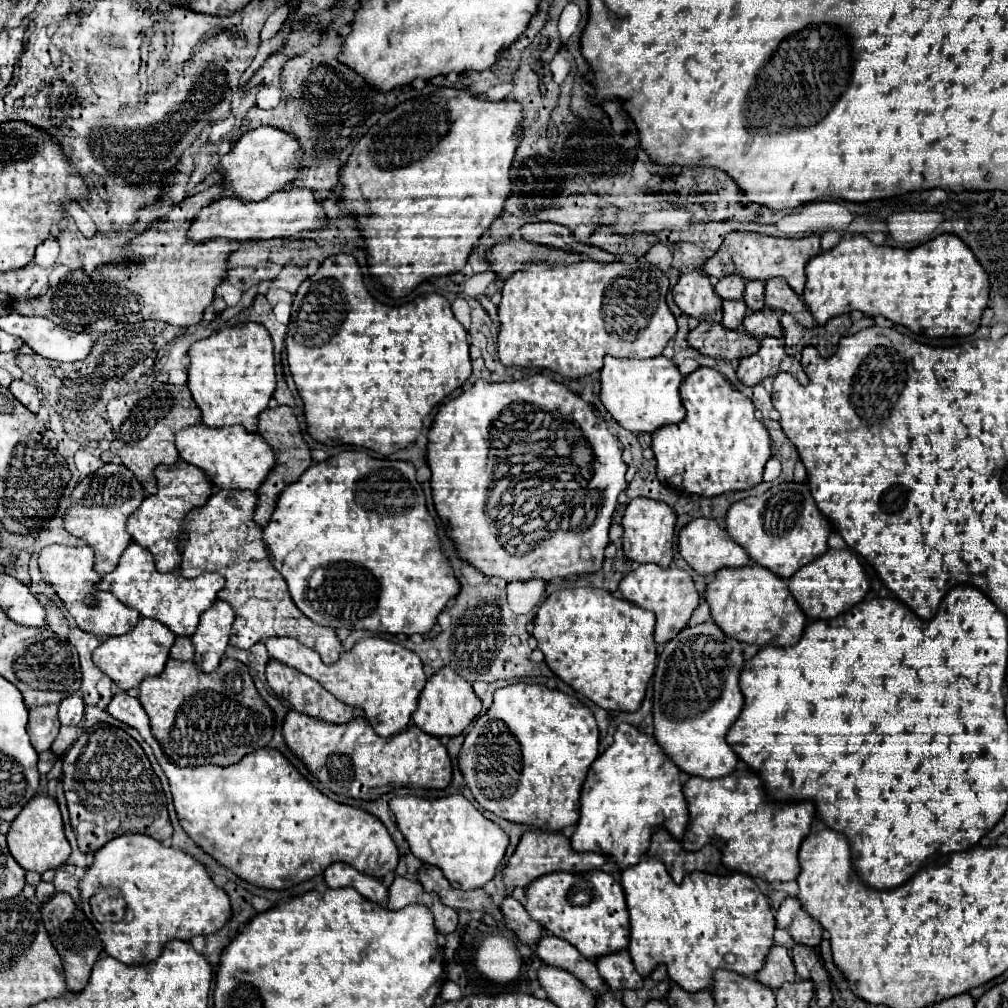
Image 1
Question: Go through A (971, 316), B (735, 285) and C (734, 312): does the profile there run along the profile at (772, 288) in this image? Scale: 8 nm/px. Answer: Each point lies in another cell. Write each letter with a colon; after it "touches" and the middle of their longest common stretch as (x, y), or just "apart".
A: touches (808, 308)
B: apart
C: apart

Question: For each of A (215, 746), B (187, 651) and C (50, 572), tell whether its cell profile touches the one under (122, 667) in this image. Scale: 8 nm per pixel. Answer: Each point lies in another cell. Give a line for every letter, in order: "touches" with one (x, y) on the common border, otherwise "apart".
A: touches (154, 676)
B: touches (171, 646)
C: touches (129, 631)

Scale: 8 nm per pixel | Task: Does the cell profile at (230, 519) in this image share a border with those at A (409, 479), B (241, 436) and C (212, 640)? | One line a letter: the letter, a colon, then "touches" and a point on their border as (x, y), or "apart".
A: touches (288, 588)
B: touches (236, 489)
C: touches (234, 617)

